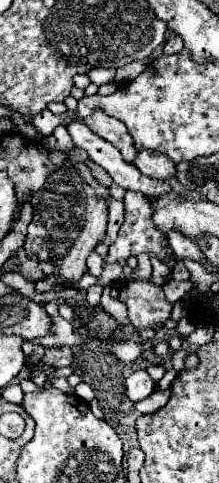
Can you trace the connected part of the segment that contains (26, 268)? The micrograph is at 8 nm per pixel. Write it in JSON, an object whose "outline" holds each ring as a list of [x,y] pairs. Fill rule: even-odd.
{"outline":[[[20,248],[20,250],[16,252],[16,258],[18,258],[20,264],[22,264],[22,272],[20,272],[22,276],[26,276],[26,278],[32,280],[32,282],[36,282],[36,280],[42,278],[42,272],[38,270],[38,262],[36,262],[36,260],[28,260],[24,248]]]}

